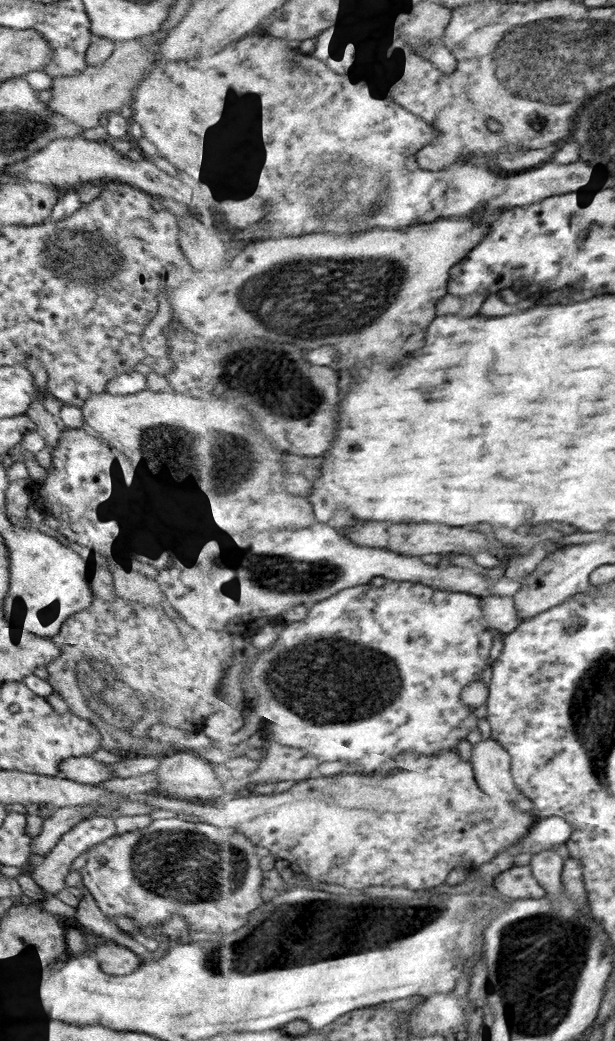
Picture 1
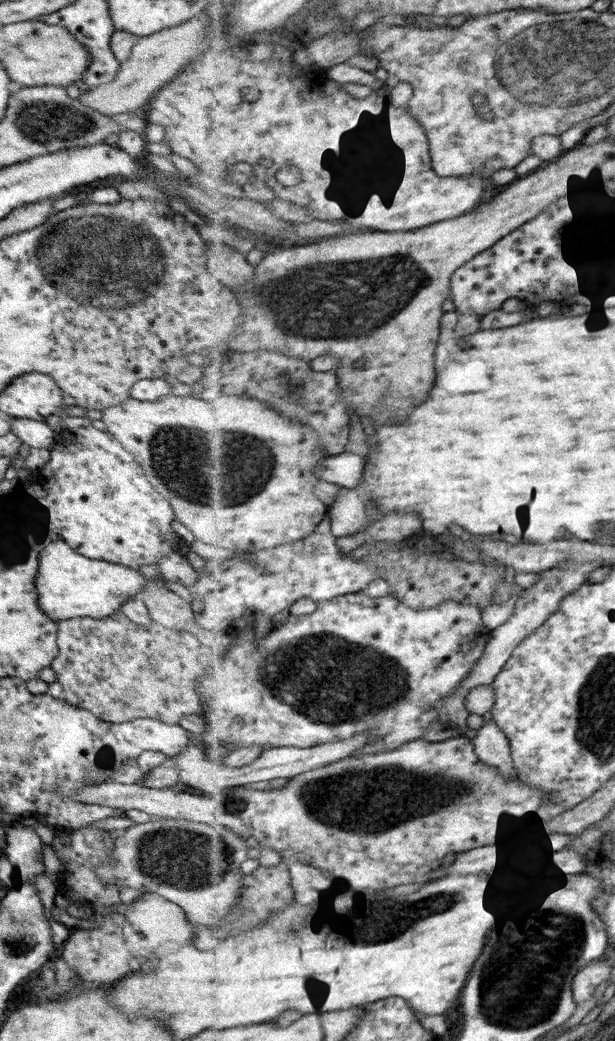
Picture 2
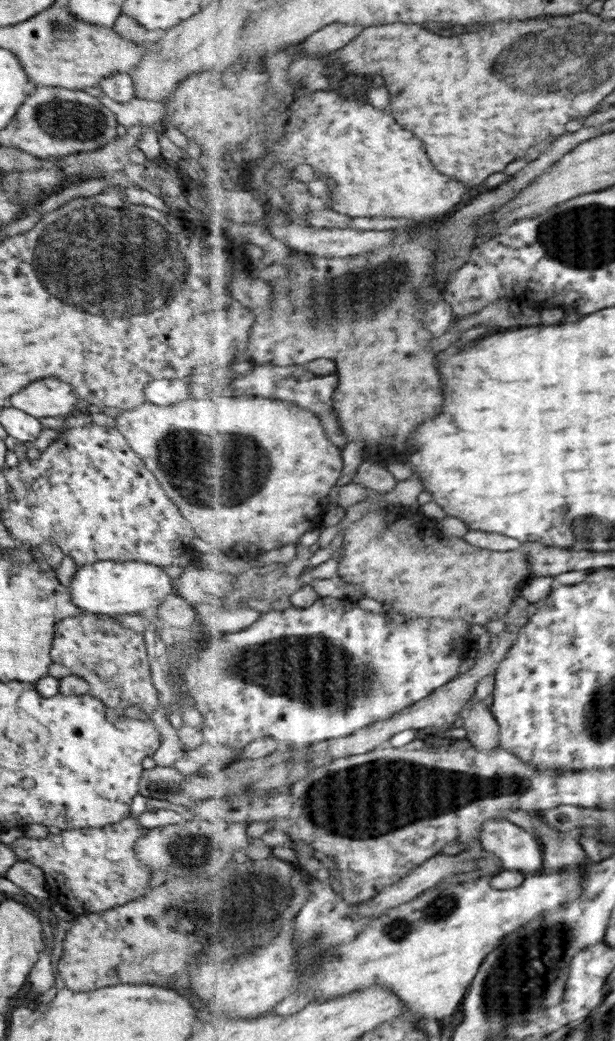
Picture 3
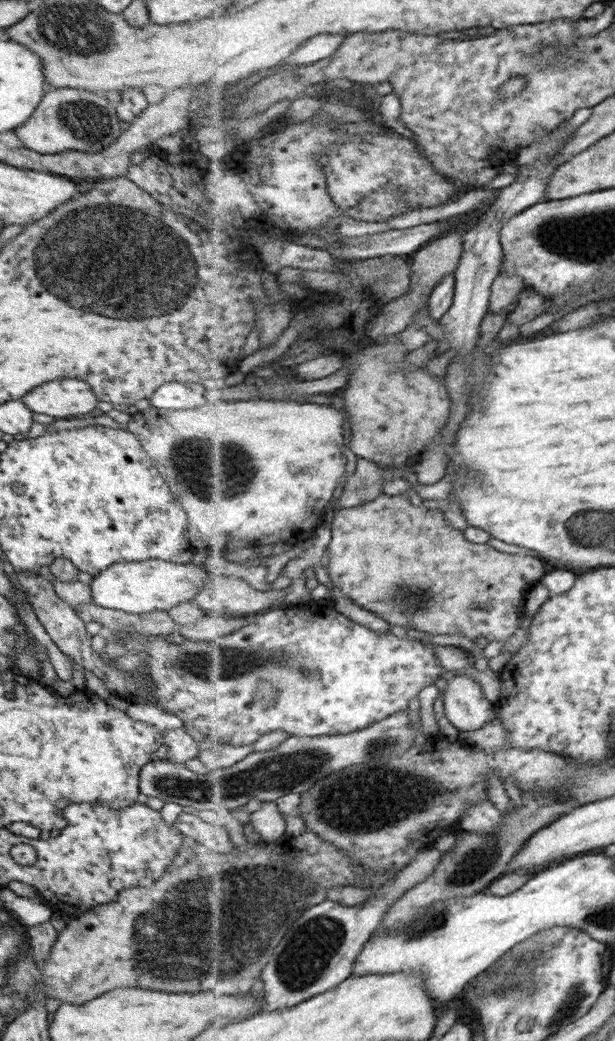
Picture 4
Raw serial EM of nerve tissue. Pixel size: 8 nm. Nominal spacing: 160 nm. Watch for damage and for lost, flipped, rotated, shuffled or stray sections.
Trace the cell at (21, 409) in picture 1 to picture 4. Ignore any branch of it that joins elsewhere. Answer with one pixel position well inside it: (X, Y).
(65, 398)

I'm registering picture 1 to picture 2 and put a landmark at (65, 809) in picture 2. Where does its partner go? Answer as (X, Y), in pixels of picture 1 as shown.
(76, 812)

